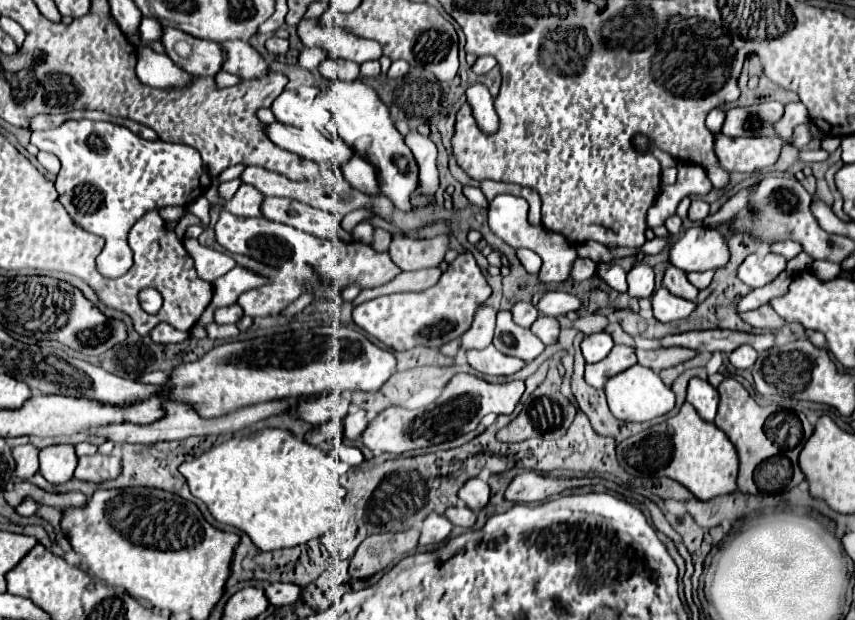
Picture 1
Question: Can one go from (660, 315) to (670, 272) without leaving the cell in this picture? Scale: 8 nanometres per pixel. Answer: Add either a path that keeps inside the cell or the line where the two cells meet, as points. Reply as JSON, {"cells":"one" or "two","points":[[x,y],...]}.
{"cells":"two","points":[[663,286],[665,287],[665,289],[668,289],[673,295],[676,295],[677,297],[682,297],[683,299],[688,299],[689,301],[696,302]]}

